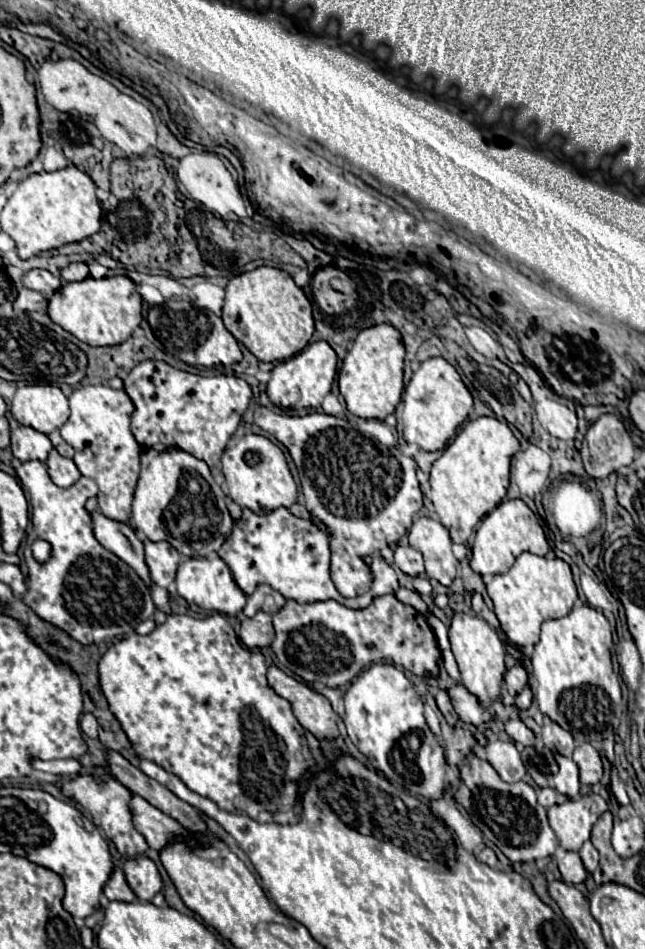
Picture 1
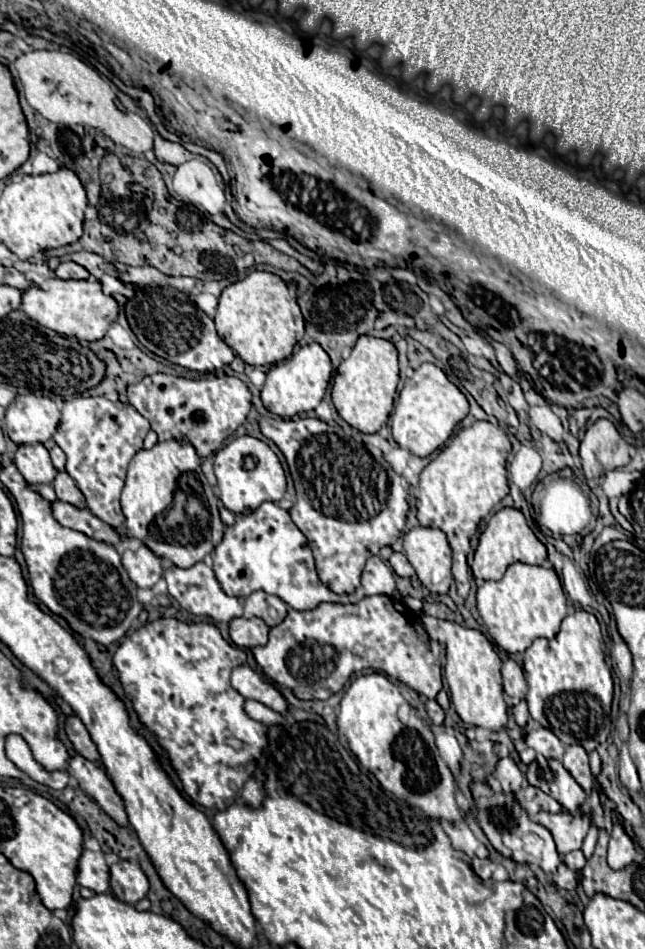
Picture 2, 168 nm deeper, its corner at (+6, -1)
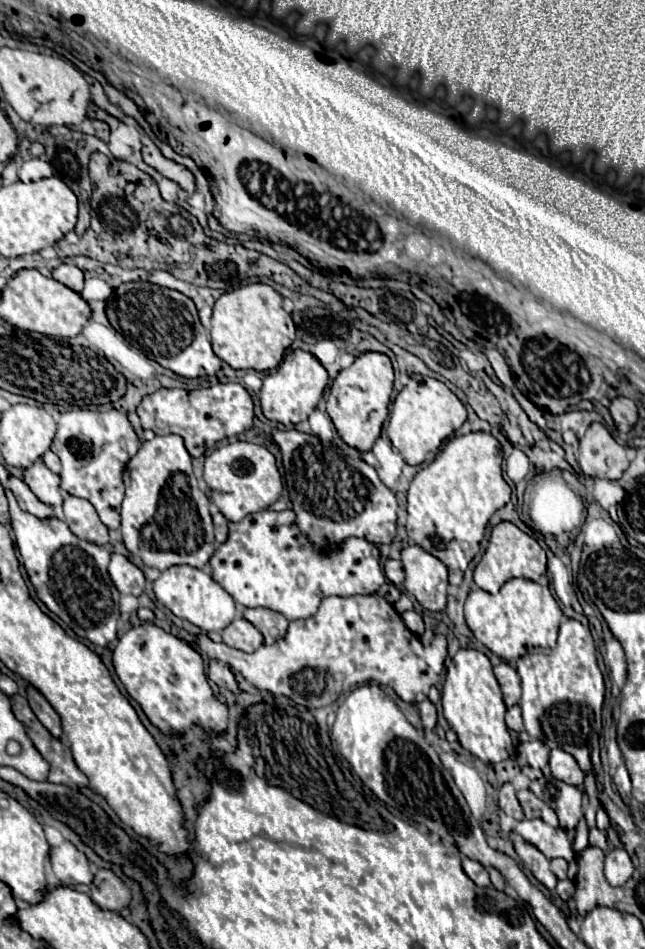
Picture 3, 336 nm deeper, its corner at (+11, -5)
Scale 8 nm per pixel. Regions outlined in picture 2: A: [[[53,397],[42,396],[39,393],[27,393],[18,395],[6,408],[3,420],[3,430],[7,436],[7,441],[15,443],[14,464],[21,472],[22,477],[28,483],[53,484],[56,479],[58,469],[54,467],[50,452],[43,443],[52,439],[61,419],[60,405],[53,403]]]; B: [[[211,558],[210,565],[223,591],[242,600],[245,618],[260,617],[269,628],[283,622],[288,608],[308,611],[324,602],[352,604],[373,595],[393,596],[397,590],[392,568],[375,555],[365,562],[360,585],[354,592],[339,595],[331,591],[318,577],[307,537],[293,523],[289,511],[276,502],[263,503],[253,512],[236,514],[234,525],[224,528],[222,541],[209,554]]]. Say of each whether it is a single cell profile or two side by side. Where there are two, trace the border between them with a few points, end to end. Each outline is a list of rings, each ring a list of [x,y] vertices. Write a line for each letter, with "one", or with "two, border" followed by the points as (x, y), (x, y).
A: two, border (42, 444), (39, 442), (21, 444), (15, 447)
B: two, border (242, 600), (251, 592), (262, 590), (269, 594), (275, 594), (288, 607)

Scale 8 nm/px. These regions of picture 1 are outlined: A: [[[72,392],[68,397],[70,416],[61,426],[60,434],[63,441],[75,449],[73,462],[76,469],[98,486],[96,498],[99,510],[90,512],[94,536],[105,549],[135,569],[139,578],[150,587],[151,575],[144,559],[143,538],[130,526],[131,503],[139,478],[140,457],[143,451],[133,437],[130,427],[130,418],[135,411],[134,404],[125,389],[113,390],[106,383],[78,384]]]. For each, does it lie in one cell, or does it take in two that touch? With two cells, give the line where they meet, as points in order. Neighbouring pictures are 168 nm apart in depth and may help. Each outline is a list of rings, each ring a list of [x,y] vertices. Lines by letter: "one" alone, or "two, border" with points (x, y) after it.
A: two, border (98, 511), (108, 518), (129, 523)

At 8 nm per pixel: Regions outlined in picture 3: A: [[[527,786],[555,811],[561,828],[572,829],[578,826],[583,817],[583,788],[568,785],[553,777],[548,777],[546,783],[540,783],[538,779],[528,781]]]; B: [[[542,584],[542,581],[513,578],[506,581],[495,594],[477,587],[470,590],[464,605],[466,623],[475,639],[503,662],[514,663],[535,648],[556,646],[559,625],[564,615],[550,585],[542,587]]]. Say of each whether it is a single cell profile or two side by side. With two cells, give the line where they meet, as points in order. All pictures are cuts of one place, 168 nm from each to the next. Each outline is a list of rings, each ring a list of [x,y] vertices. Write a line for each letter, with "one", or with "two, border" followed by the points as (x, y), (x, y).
A: one
B: one

